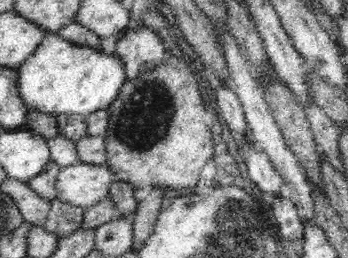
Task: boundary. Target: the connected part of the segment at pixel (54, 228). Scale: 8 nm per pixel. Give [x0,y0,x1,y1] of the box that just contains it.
[42,198,84,237]

